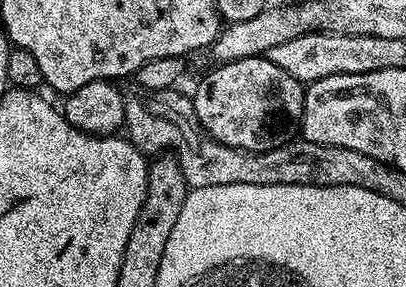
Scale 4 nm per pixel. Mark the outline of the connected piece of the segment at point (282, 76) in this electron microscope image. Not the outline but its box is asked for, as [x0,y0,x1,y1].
[191,55,305,151]

